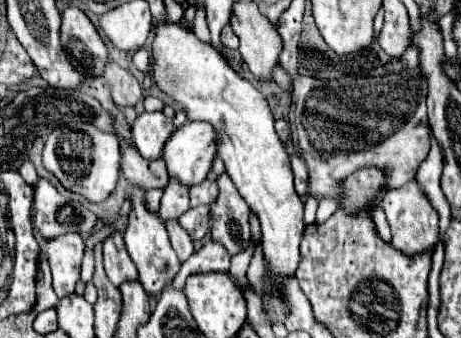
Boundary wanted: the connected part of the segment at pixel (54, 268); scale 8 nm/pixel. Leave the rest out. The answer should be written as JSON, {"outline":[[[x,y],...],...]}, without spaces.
{"outline":[[[77,232],[57,236],[53,240],[39,236],[39,246],[43,248],[49,260],[55,294],[67,296],[69,292],[75,290],[75,284],[79,280],[79,268],[81,268],[81,258],[85,250],[83,238]]]}

